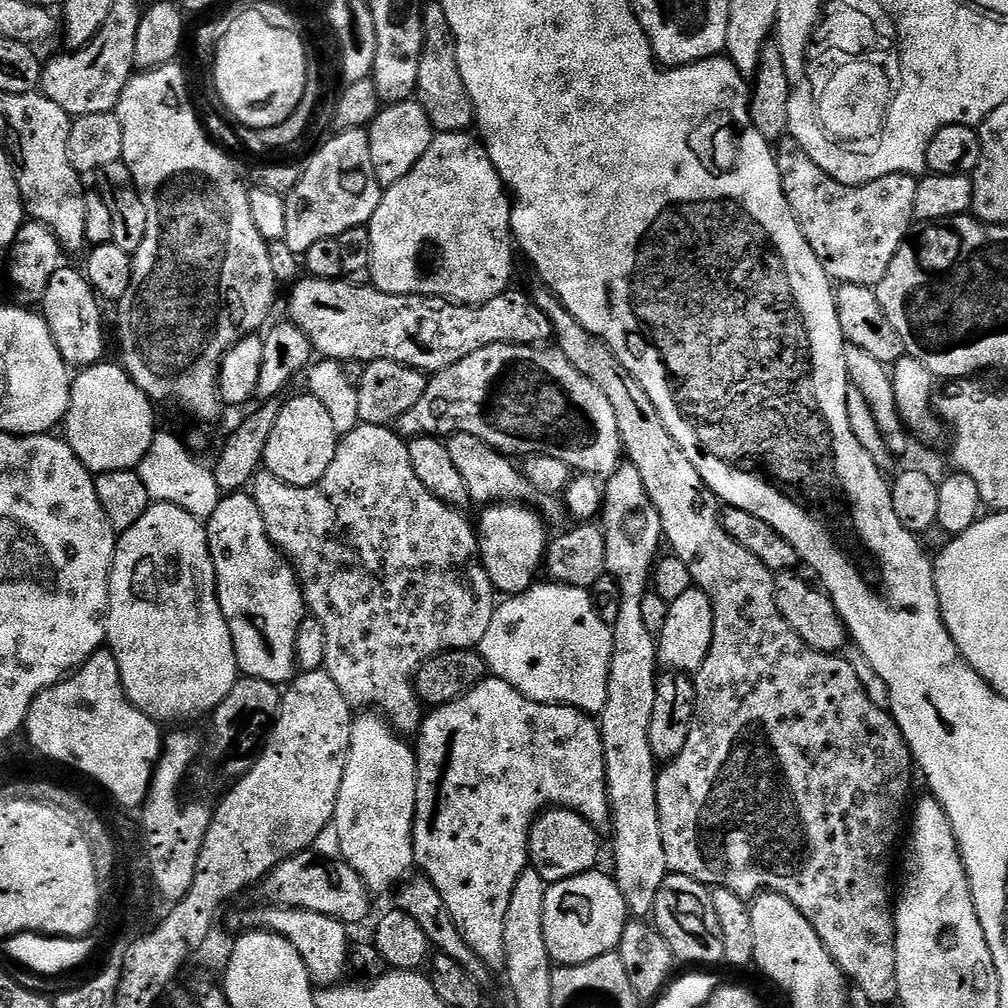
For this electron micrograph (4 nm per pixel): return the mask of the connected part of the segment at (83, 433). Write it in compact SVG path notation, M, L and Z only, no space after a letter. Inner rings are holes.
M108 363L92 364L75 373L68 412L62 421L63 439L93 474L139 469L158 431L157 409L150 397L134 383L123 366Z

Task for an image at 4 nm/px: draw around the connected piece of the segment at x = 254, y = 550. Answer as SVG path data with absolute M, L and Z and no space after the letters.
M247 491L221 495L218 510L214 510L212 517L206 521L206 527L210 558L216 571L216 597L226 618L226 626L230 626L237 669L245 677L254 680L270 682L277 686L287 685L298 672L296 639L298 626L306 615L304 591L300 589L296 571L264 533L262 514Z

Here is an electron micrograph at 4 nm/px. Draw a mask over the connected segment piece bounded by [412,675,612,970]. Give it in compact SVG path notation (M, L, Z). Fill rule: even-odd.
M489 675L481 684L477 684L469 692L459 696L454 702L443 704L440 708L431 709L423 717L414 740L416 753L416 813L412 827L412 845L416 855L415 867L442 894L442 902L446 910L450 910L450 918L454 918L454 926L462 934L462 938L486 962L486 966L493 970L503 969L504 939L502 929L506 926L506 909L510 907L510 894L514 894L514 882L529 867L528 835L532 824L540 815L542 809L548 810L553 806L567 808L577 812L583 820L590 821L597 830L609 827L612 819L612 808L608 805L608 783L606 782L606 762L604 761L604 743L600 737L600 725L589 713L579 712L576 708L567 708L564 704L539 704L514 690L497 676Z

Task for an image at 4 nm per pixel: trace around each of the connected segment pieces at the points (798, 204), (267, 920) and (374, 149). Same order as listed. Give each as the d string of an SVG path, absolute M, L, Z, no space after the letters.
M785 138L775 145L774 151L786 202L806 242L810 242L810 250L814 250L818 262L822 262L822 270L826 270L828 279L837 285L861 284L867 288L880 284L894 254L898 254L898 246L913 227L917 177L890 174L869 184L843 184L825 174L796 140Z
M263 906L252 908L249 912L240 912L236 916L236 924L240 930L263 930L273 932L290 942L298 954L302 954L302 962L306 962L306 970L312 976L312 983L323 990L341 983L340 980L348 968L349 929L342 922L330 918L326 914L314 914L301 908L281 908L279 906Z
M415 99L381 107L366 131L370 142L370 162L374 162L374 174L384 190L406 178L406 174L410 174L410 170L418 166L426 150L430 150L434 139L430 118L426 118L426 110L422 110L422 106Z

